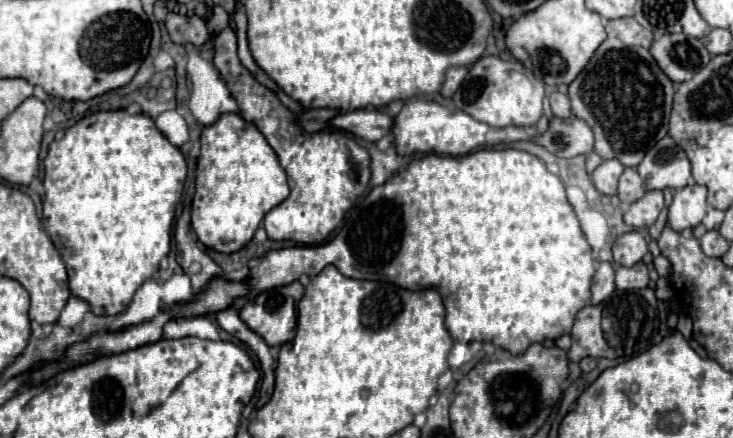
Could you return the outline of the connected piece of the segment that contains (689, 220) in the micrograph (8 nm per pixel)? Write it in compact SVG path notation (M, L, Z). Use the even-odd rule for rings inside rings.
M691 166L689 184L675 192L673 202L669 206L669 226L675 232L683 232L701 224L705 214L707 214L707 188L695 182Z

